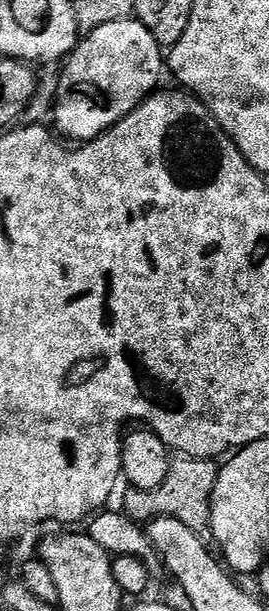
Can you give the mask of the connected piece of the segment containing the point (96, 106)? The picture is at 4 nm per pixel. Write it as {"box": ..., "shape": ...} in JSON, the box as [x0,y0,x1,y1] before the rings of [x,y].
{"box":[52,18,167,142],"shape":[[[130,18],[107,22],[107,26],[88,33],[69,53],[63,67],[52,119],[57,120],[56,131],[62,137],[84,142],[103,135],[158,91],[160,84],[157,83],[161,80],[161,71],[166,71],[167,60],[161,44],[155,42],[147,26]]]}

